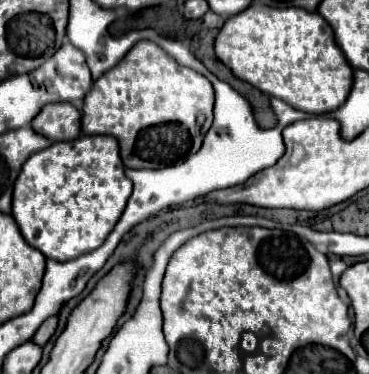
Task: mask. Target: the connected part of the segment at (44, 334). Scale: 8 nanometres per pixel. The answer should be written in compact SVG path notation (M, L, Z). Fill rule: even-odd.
M51 316L49 320L45 320L45 324L41 324L41 328L35 332L33 342L37 342L39 346L45 346L45 344L47 344L47 340L55 334L57 324L59 324L59 318L57 318L57 316Z

